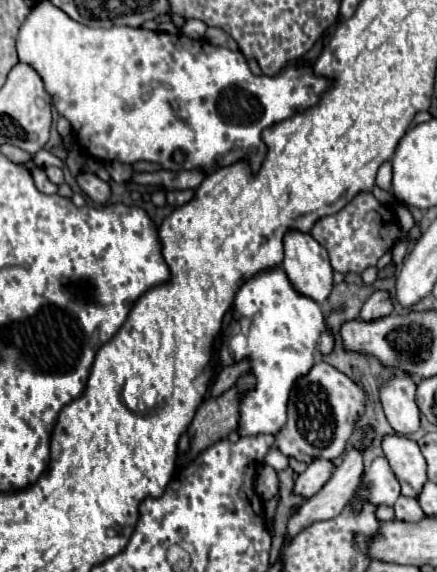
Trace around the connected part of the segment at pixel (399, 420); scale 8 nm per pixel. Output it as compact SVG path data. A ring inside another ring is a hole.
M390 376L382 380L380 402L396 434L408 436L420 428L420 410L416 406L416 382L410 376Z

